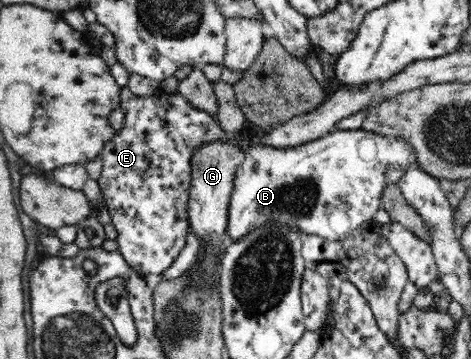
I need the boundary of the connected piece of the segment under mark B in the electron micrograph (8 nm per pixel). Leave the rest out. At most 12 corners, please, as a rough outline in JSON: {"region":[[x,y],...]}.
{"region":[[332,130],[254,145],[226,249],[259,226],[343,241],[382,209],[413,146]]}

